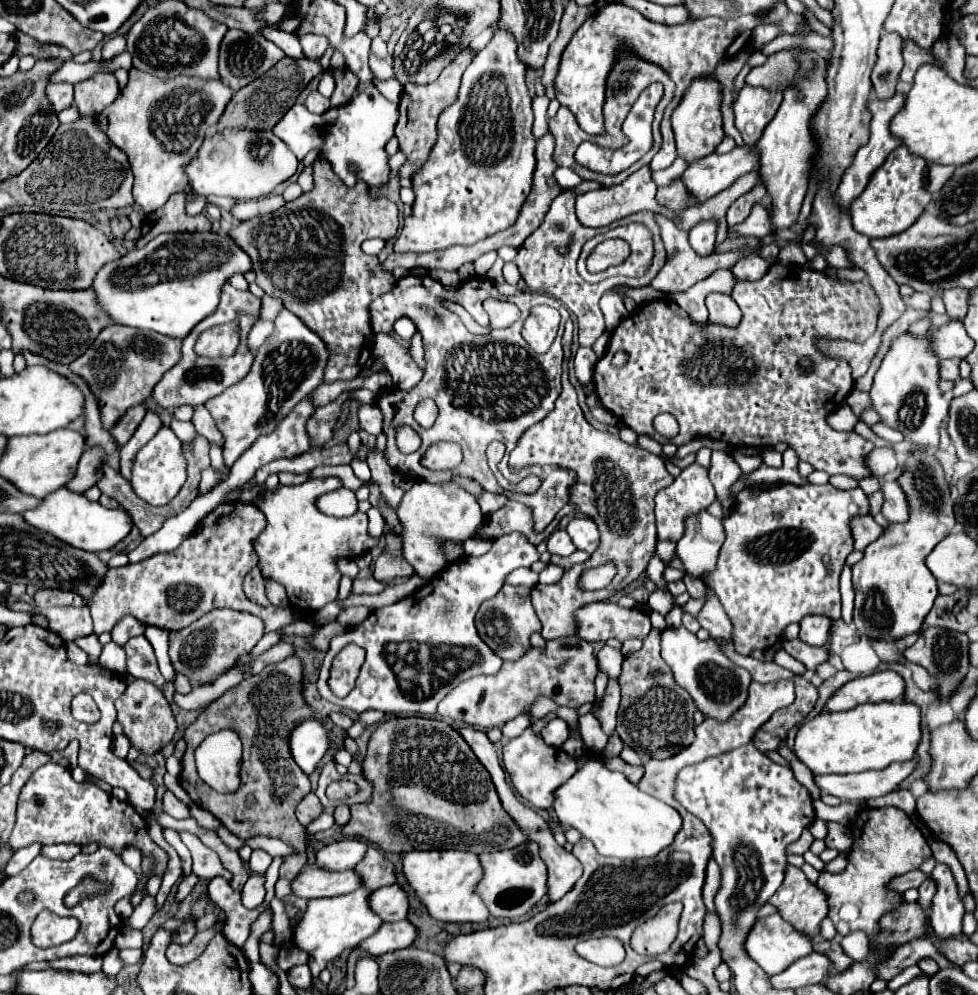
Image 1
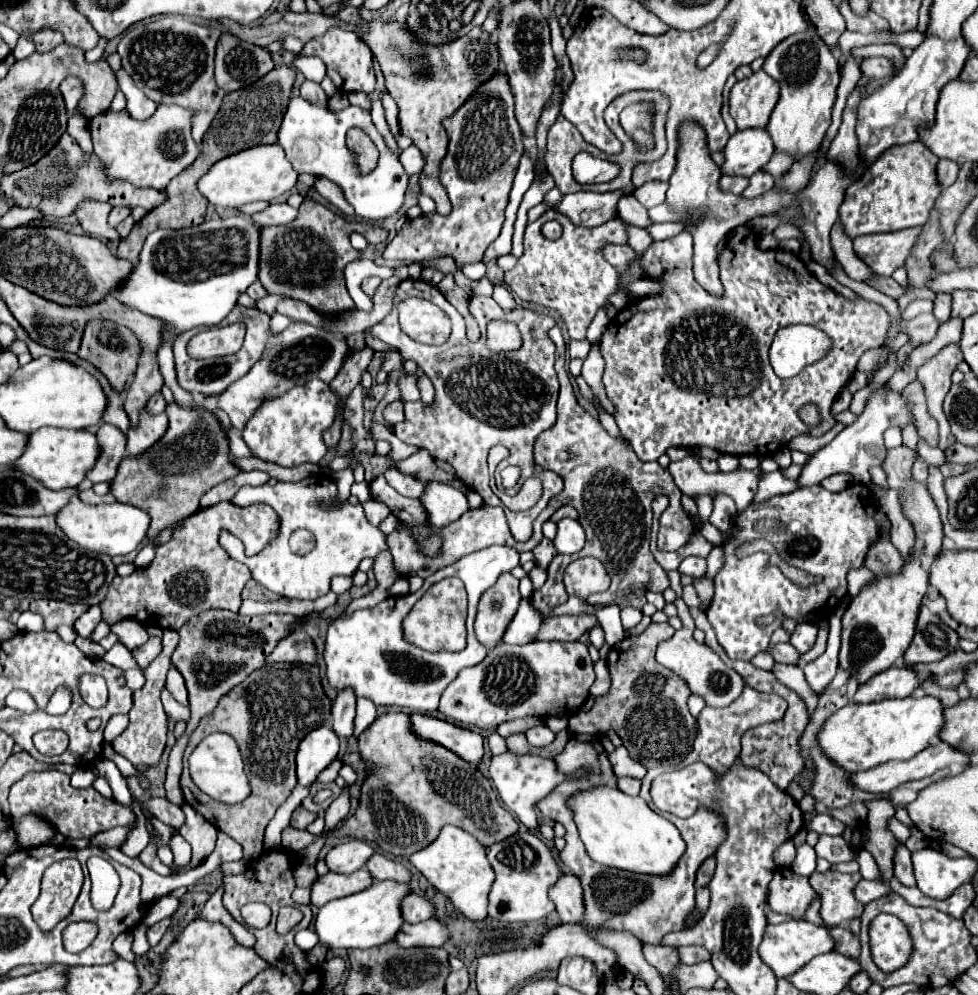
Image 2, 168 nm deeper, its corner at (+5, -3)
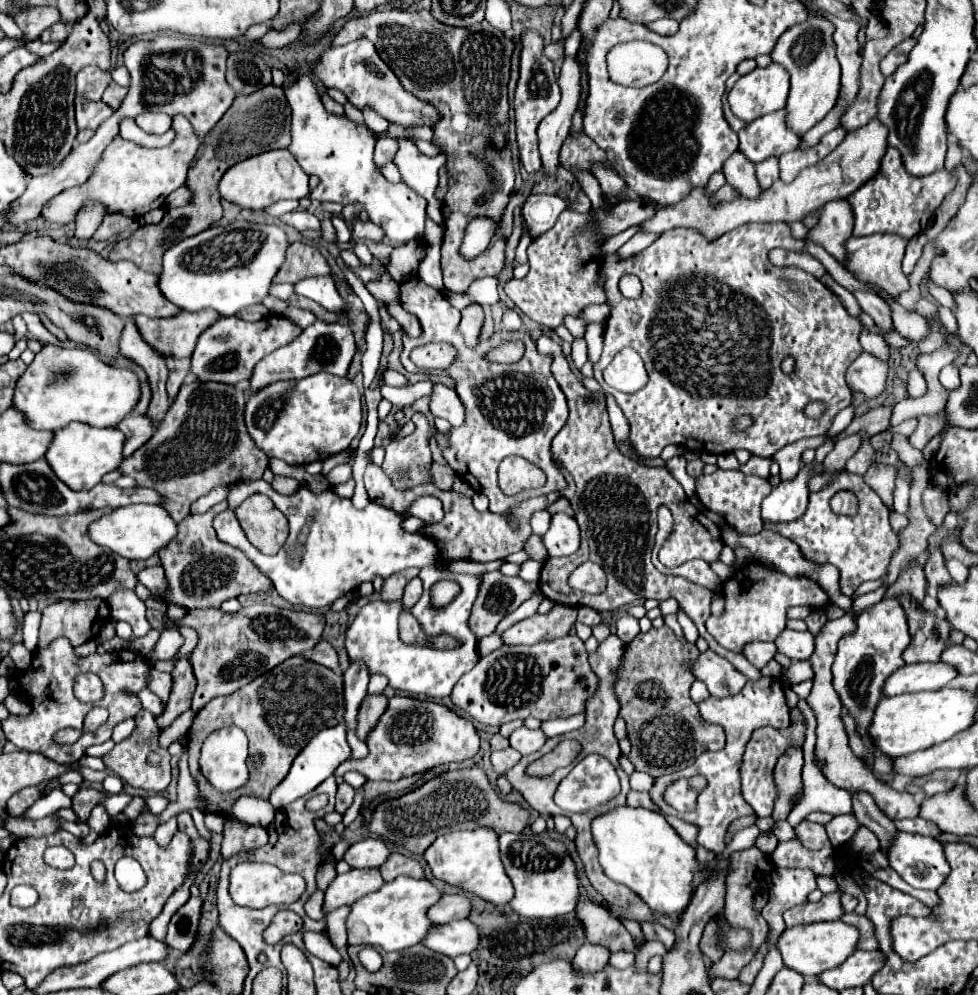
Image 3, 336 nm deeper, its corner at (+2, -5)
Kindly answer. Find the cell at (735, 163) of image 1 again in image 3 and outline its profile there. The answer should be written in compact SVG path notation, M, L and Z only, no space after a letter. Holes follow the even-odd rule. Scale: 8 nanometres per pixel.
M786 108L750 122L738 132L740 150L750 162L762 162L768 156L780 156L800 146L802 136L786 126Z

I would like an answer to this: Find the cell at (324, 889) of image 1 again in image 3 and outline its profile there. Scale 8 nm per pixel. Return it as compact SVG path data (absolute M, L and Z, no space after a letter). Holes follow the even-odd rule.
M352 868L346 874L338 874L332 884L326 890L326 902L324 910L326 914L340 908L340 906L350 906L362 896L380 890L384 884L380 870L378 868Z

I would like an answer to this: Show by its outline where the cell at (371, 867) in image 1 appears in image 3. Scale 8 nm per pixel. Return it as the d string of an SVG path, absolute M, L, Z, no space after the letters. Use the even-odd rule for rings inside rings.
M394 852L388 862L384 862L384 866L380 866L380 872L382 872L382 878L386 882L392 882L396 876L412 876L412 878L424 878L424 868L422 864L412 858L410 854L400 854L400 852Z

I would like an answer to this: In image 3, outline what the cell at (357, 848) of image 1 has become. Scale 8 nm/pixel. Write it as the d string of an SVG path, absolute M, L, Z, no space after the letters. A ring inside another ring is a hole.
M366 838L352 844L344 854L344 860L352 868L378 868L388 860L390 854L390 848L380 838Z

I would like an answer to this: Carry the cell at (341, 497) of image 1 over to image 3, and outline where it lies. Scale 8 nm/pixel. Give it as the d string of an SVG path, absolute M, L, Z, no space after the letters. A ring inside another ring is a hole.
M338 464L336 468L330 470L330 474L326 476L330 482L338 484L338 482L346 482L352 478L352 466L350 464Z

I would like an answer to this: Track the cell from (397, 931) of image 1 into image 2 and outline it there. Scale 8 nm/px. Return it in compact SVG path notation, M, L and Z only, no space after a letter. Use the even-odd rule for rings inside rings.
M425 920L419 924L403 924L395 936L401 948L413 946L441 946L449 938L449 932L437 920Z

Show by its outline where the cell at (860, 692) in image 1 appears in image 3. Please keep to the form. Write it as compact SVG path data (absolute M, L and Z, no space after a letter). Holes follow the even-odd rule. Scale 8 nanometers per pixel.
M920 662L908 664L896 670L888 682L884 684L886 696L896 696L904 692L920 692L920 690L940 690L948 686L950 680L958 676L956 666L944 662Z

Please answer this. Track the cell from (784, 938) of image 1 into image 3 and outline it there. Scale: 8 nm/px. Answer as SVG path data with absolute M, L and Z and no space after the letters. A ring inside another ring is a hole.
M830 920L830 922L786 928L784 934L780 936L778 950L782 954L784 966L796 970L804 978L816 978L824 970L840 966L850 954L854 954L858 938L860 938L860 932L856 926L850 926L842 920Z

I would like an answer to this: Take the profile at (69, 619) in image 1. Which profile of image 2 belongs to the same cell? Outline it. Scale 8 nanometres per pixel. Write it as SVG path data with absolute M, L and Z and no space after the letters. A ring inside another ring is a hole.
M91 606L83 616L79 616L79 618L75 620L73 628L75 628L75 632L77 632L79 636L89 638L91 632L93 632L93 628L95 628L99 622L101 622L101 608L99 608L99 606Z

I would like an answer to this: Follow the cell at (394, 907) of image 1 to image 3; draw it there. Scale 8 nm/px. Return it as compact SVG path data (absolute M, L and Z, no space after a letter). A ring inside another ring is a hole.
M444 894L444 898L432 906L432 910L428 912L432 922L436 924L446 924L452 920L464 920L468 918L472 912L472 902L470 898L462 896L462 894Z

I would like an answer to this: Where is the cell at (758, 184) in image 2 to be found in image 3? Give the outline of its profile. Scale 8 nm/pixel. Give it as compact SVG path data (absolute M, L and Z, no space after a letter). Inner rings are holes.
M776 156L766 158L766 160L756 164L756 178L758 178L758 182L764 190L770 188L778 180L778 174L780 174L780 168L778 168L778 158Z

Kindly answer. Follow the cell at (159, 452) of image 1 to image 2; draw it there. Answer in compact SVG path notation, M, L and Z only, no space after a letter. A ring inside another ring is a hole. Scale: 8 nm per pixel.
M141 410L139 426L127 432L127 456L139 456L147 452L157 440L161 440L167 430L167 424L167 414L149 416L145 410Z

